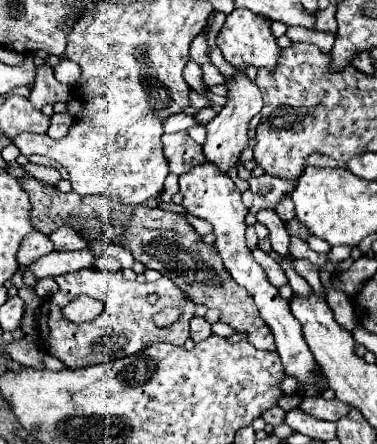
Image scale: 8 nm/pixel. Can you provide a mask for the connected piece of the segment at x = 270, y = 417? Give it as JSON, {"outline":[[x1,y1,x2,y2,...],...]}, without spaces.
{"outline":[[272,407,272,409,268,409,268,415,262,413,260,417,262,417,266,423,270,423,270,425,280,425,280,423,284,421,284,415,286,415,286,413,284,413,280,407]]}

